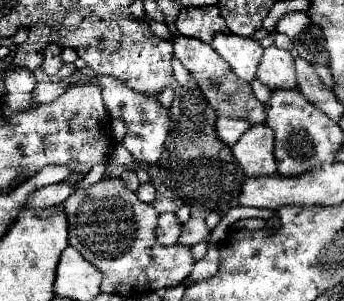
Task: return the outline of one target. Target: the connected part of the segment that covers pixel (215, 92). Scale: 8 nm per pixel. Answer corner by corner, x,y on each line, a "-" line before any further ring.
173,33
173,45
175,45
175,57
183,63
183,67
193,75
193,79
199,83
201,91
205,93
207,101
213,105
219,117
233,117
233,119
249,119
253,125
259,125
265,121
265,105
255,99
251,85
237,79
233,75
231,67
213,51
211,45
201,43
193,37
183,37

